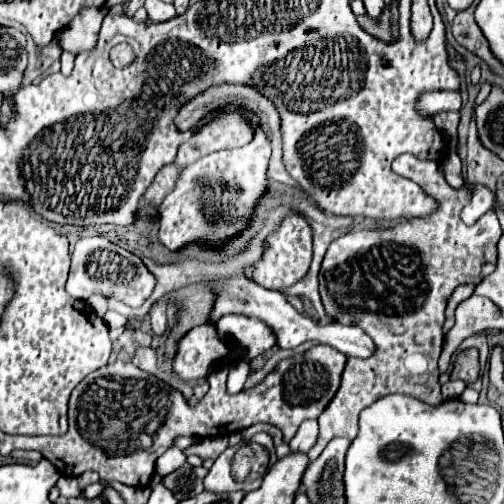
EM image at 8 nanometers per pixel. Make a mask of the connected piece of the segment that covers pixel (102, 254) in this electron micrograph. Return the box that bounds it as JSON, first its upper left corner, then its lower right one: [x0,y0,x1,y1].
[67,237,155,307]

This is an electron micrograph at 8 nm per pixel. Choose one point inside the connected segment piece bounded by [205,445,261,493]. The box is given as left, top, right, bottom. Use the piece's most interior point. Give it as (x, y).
(219, 479)

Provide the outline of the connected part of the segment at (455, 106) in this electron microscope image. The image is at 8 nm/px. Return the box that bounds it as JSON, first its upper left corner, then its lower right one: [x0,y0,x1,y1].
[417,91,461,113]

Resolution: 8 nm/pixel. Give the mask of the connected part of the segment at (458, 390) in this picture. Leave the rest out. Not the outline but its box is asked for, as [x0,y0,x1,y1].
[443,381,465,401]

